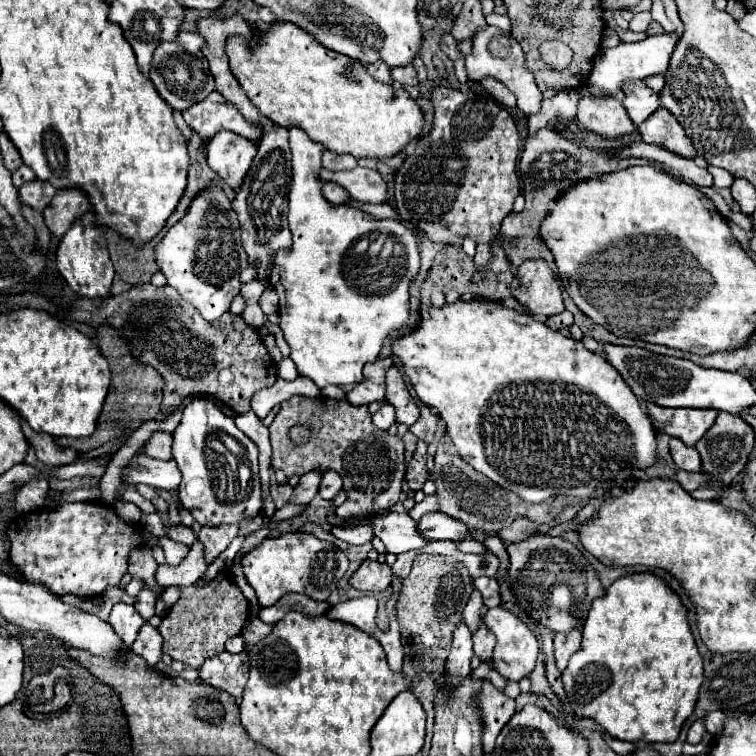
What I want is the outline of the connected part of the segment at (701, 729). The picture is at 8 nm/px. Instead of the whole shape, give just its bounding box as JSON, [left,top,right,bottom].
[687,718,707,744]

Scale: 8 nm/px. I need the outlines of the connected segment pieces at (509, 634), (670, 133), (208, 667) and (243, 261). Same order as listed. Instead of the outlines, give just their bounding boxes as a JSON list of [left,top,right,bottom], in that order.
[[483,606,541,682],[639,108,695,158],[199,652,247,696],[155,182,247,322]]

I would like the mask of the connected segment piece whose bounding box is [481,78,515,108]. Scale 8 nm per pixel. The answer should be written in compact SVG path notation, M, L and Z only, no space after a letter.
M483 78L481 84L483 84L483 88L485 88L499 104L503 104L503 106L507 106L507 108L513 108L513 106L515 106L515 96L513 96L513 92L509 92L509 88L505 88L505 84L501 84L499 80Z

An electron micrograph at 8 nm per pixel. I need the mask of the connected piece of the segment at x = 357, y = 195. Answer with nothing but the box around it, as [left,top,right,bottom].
[321,168,389,204]

